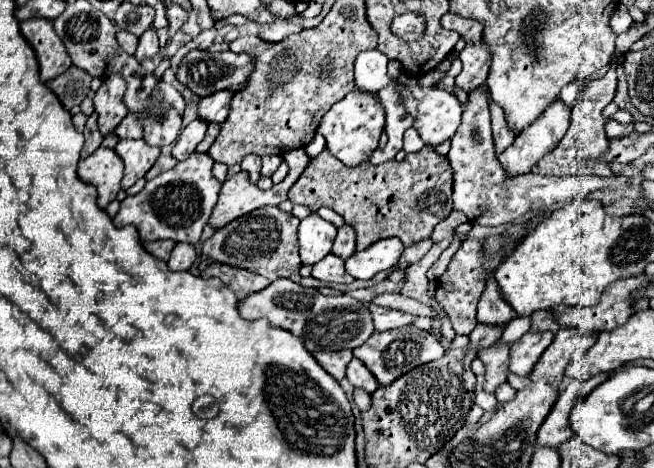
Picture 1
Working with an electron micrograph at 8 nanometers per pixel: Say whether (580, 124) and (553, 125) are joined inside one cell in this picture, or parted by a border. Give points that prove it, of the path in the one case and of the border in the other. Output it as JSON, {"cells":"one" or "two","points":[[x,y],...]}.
{"cells":"two","points":[[531,172],[531,169],[561,142],[570,125],[572,109]]}

